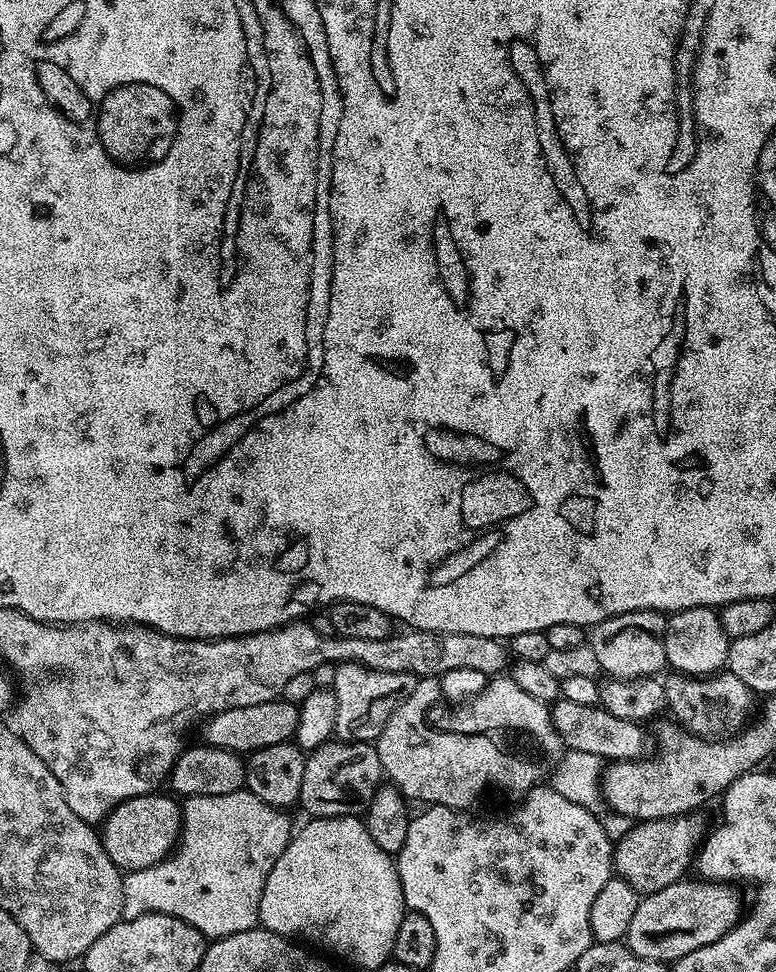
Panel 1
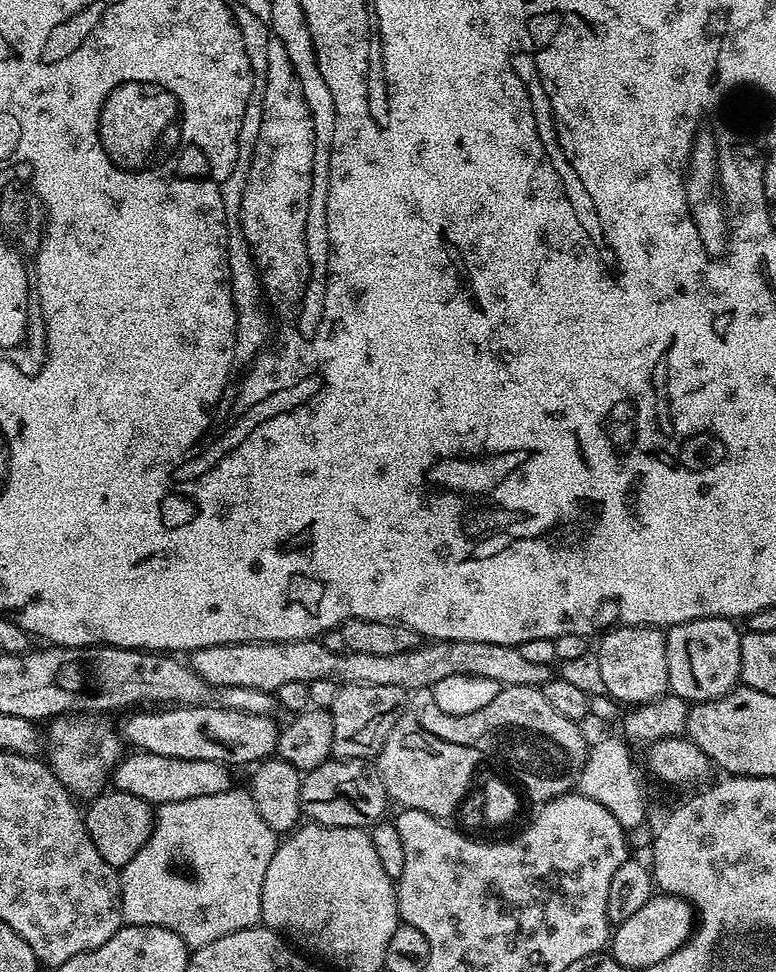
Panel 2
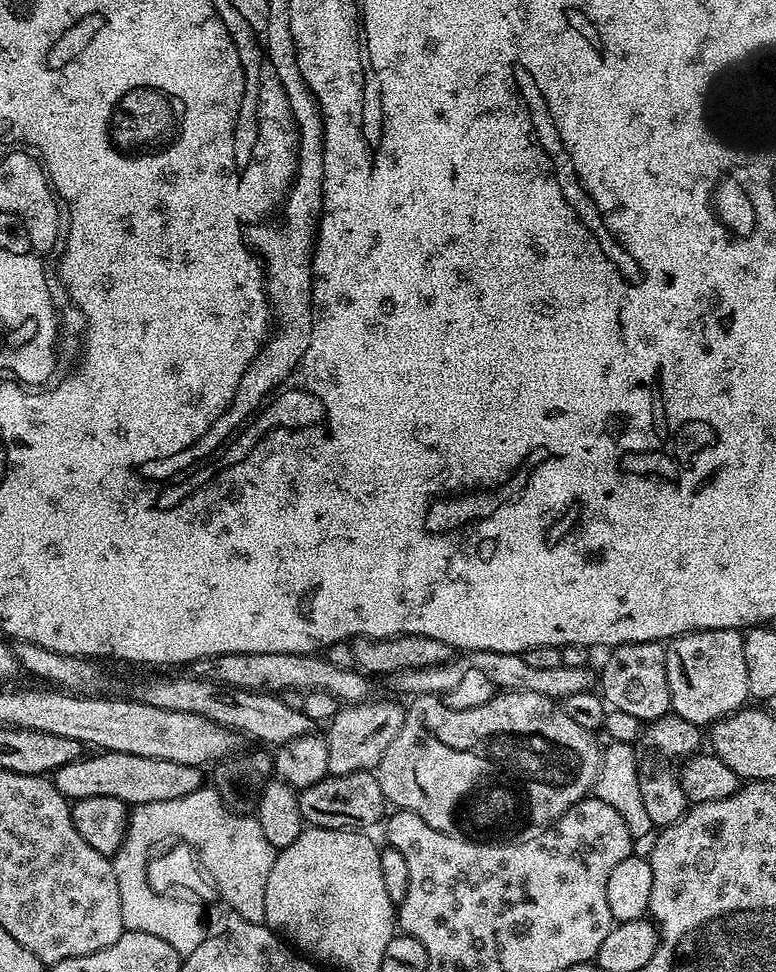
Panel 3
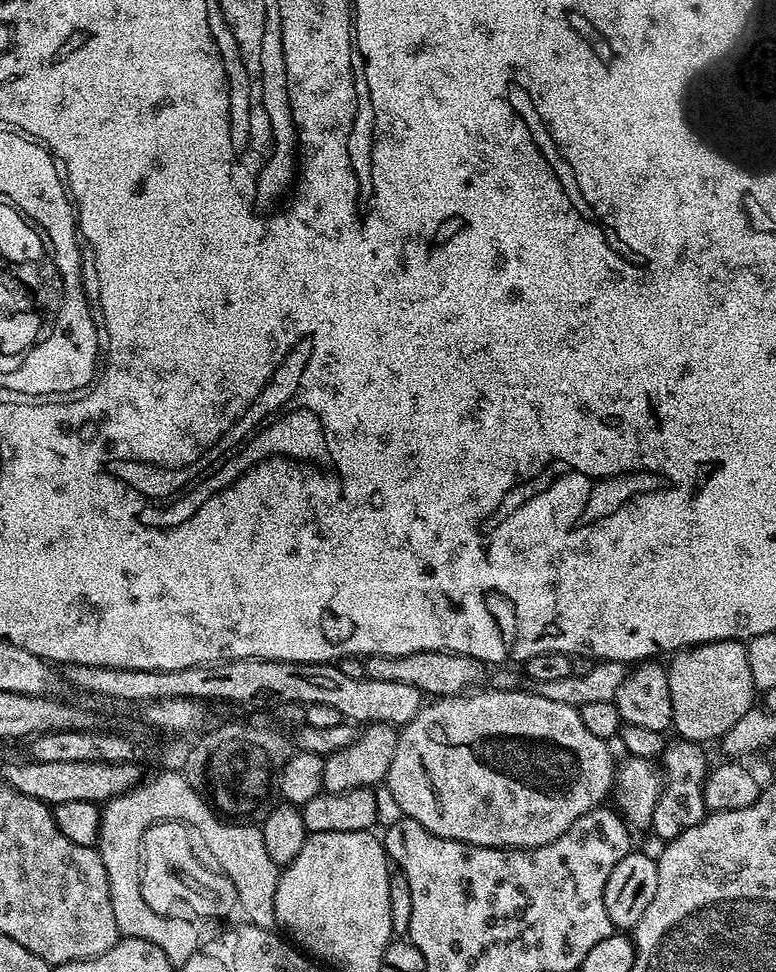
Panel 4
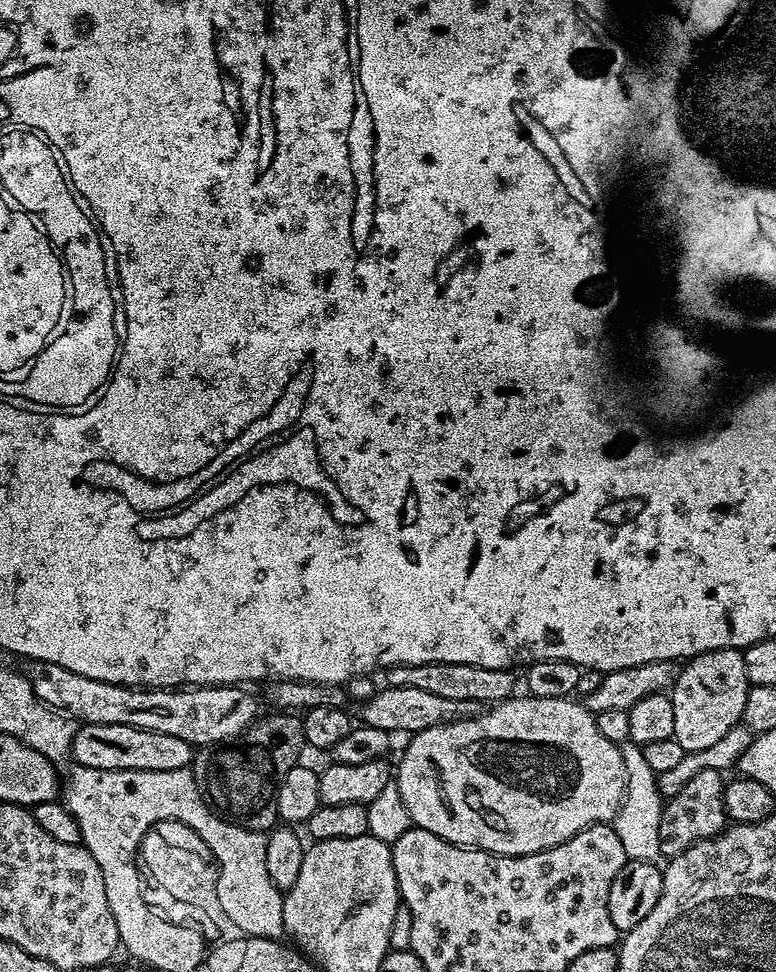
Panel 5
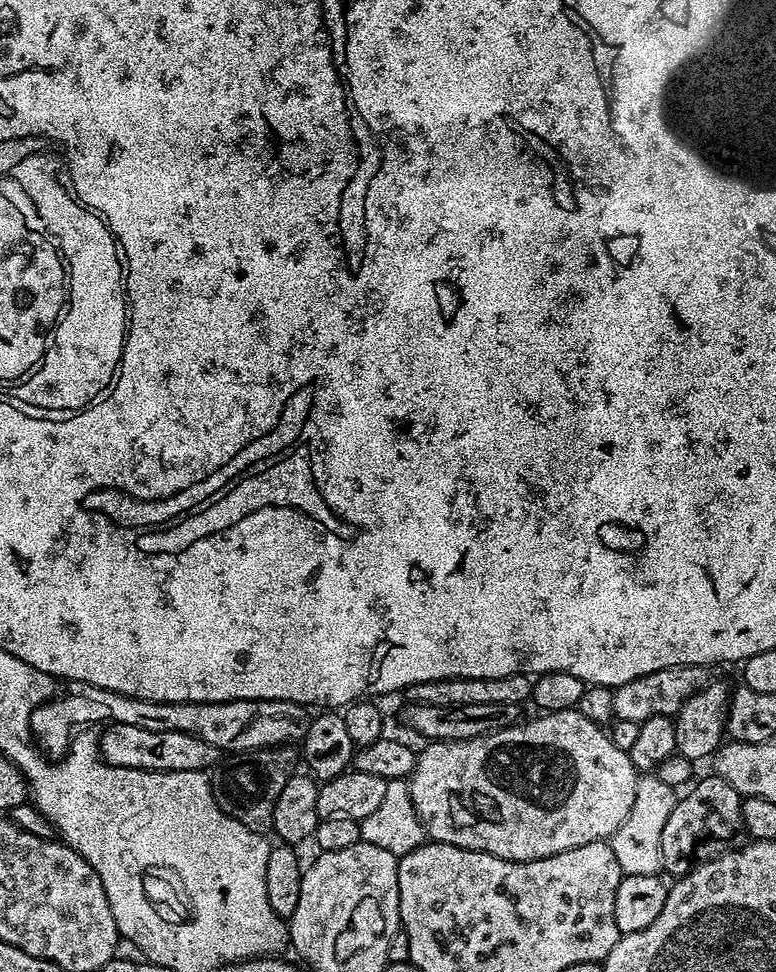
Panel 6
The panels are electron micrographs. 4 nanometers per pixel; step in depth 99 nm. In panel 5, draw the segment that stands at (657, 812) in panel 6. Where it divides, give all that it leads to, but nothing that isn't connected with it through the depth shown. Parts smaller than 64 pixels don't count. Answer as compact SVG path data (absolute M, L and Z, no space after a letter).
M625 743L620 748L624 759L626 785L624 801L616 811L614 827L618 838L622 841L622 850L626 850L629 860L655 861L661 855L660 851L660 823L664 813L665 797L660 797L658 773L650 770L644 757L644 749L639 744Z

